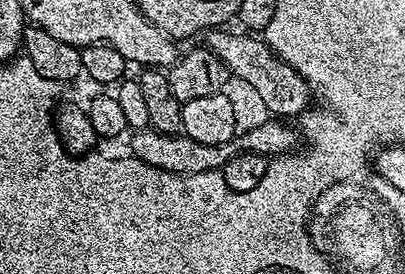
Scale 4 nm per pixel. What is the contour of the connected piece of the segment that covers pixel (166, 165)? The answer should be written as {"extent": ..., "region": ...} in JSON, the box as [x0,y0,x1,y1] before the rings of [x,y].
{"extent":[129,117,300,175],"region":[[[269,117],[264,125],[257,126],[256,129],[243,135],[234,134],[231,139],[220,145],[204,145],[204,141],[196,141],[185,133],[169,135],[153,129],[138,129],[133,132],[134,136],[130,139],[129,154],[139,159],[141,163],[147,163],[156,169],[164,169],[177,175],[221,171],[223,165],[232,161],[232,157],[240,153],[260,153],[267,157],[277,157],[293,152],[299,146],[297,143],[300,143],[300,135],[297,130],[294,132],[286,123],[289,122],[278,117]]]}

